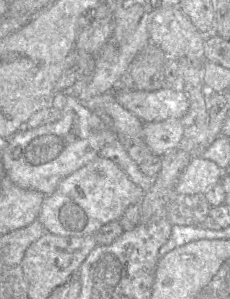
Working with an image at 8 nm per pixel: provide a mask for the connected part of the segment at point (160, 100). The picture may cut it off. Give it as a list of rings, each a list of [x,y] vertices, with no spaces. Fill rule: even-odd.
[[[167,86],[156,91],[131,91],[116,87],[118,102],[144,123],[170,118],[181,119],[189,109],[189,99],[180,87]]]

